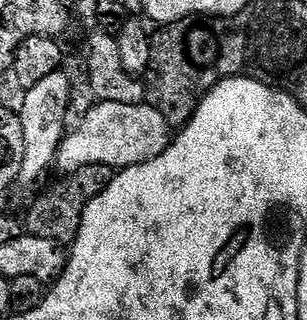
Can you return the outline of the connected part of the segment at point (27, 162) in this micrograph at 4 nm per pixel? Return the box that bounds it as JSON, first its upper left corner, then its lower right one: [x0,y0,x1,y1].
[16,71,70,184]

